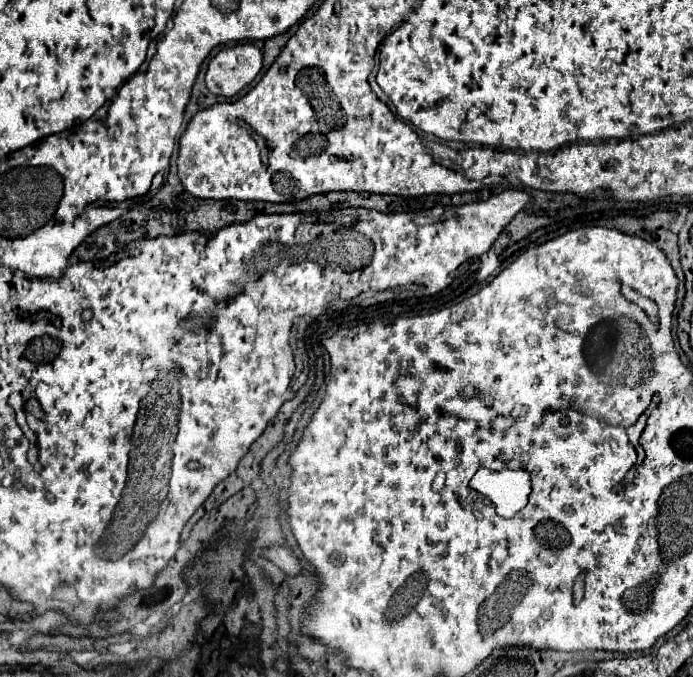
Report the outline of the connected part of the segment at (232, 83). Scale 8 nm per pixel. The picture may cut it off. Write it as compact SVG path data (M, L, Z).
M252 44L220 50L208 64L206 86L212 94L234 96L248 86L262 68L262 52Z

